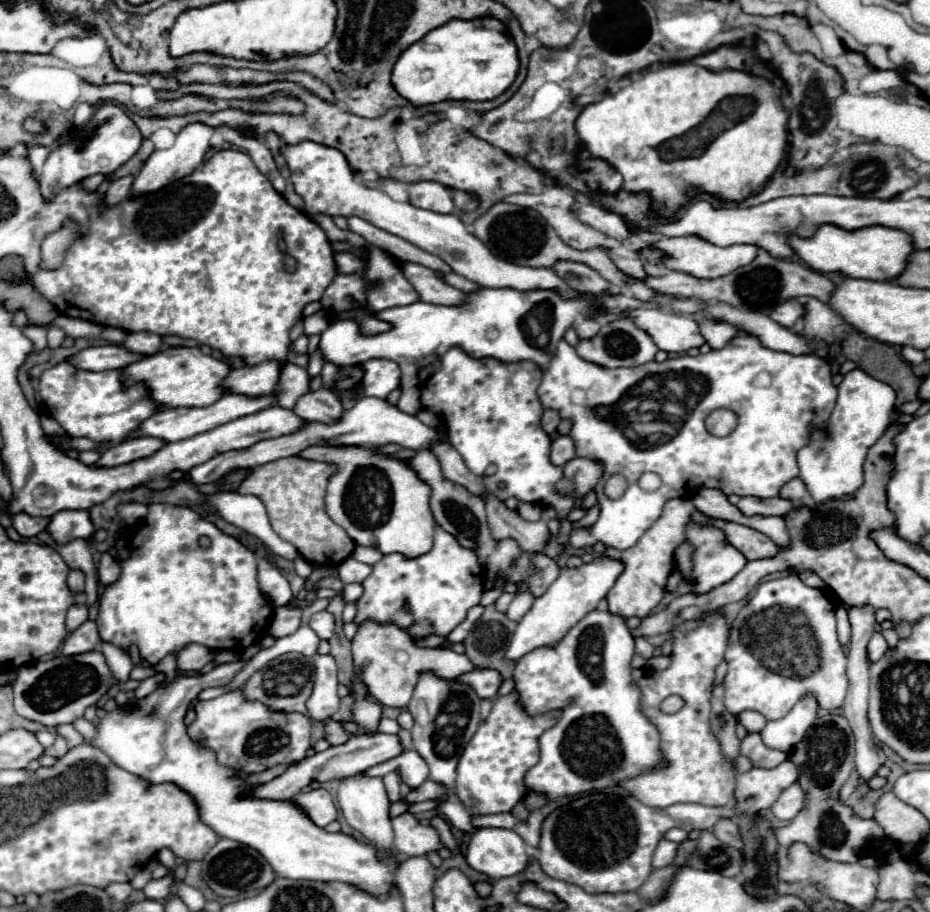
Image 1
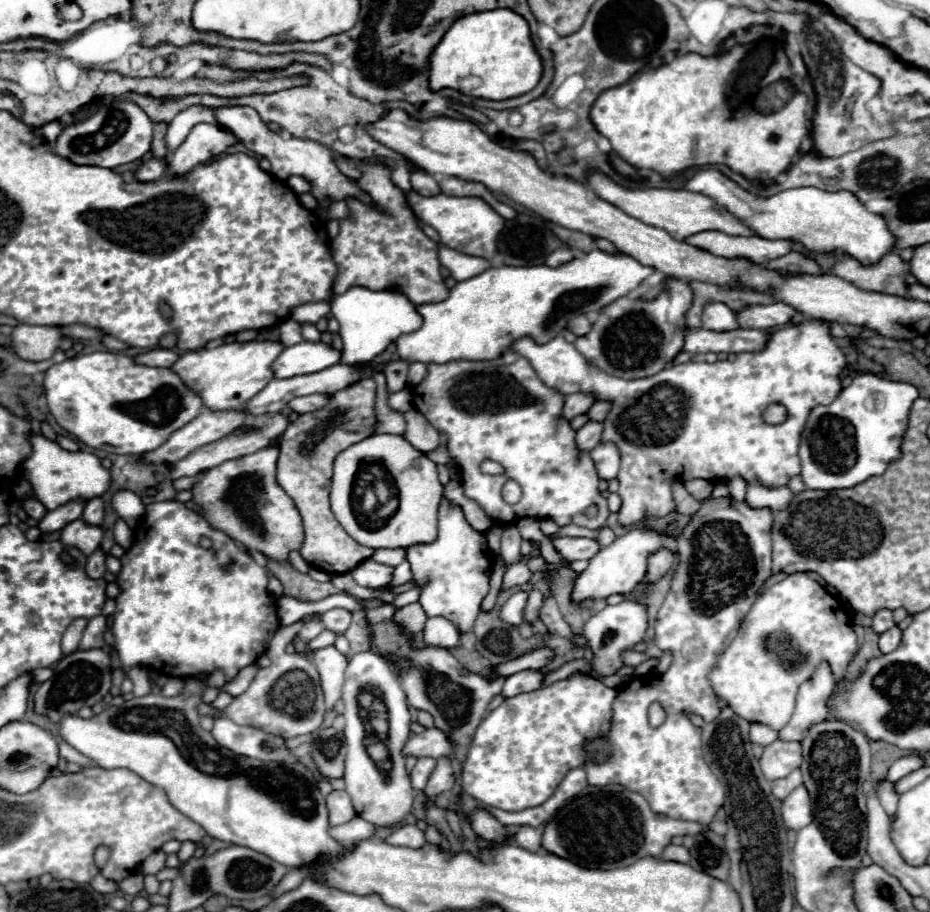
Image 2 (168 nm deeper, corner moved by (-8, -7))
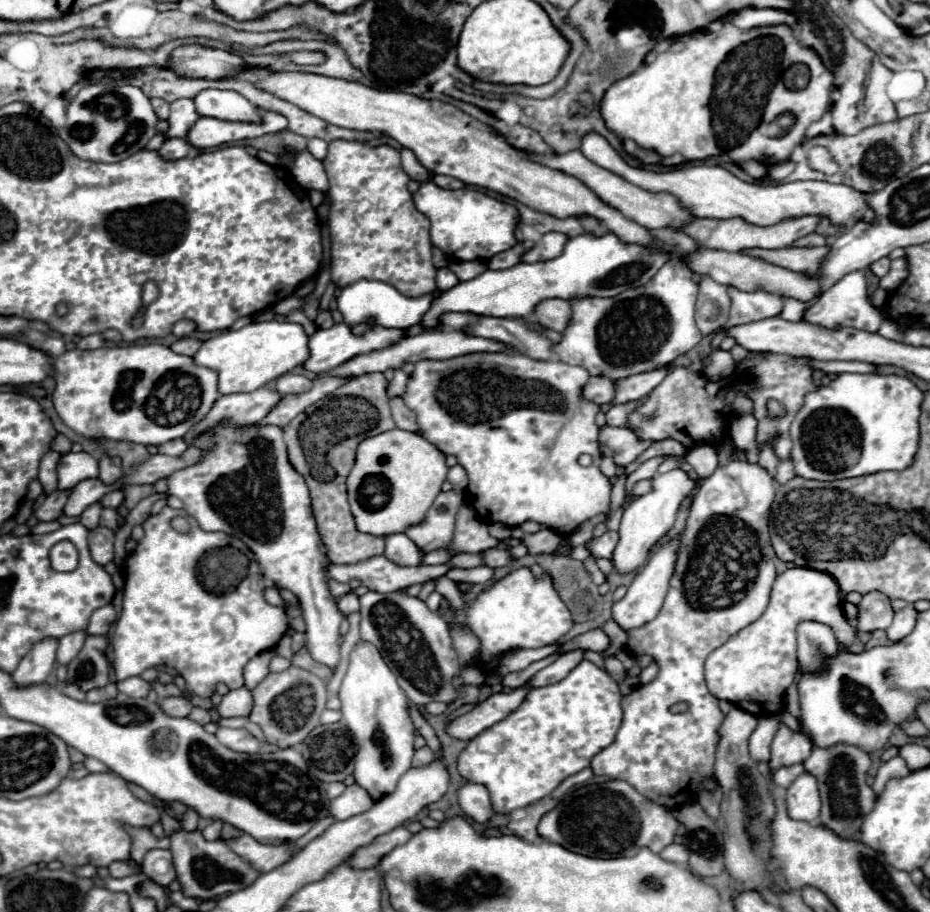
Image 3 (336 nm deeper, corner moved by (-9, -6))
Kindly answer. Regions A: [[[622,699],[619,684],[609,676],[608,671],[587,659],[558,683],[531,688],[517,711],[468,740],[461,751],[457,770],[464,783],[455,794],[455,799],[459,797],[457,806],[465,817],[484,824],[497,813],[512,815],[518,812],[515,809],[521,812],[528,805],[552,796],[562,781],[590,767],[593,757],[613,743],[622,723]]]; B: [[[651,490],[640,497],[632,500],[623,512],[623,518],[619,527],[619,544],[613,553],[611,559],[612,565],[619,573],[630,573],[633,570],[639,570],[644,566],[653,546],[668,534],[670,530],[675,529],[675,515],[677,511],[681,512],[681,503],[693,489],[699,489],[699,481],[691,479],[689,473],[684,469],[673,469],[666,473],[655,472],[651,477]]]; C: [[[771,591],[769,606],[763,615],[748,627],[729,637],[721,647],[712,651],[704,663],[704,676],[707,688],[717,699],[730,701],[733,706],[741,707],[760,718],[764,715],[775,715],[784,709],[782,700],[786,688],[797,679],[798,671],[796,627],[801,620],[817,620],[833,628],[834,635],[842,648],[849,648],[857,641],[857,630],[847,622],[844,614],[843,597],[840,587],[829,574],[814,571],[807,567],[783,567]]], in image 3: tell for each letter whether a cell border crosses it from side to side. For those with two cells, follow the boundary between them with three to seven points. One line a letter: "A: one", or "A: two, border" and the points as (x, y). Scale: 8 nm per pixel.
A: two, border (464, 780), (478, 782), (486, 788), (489, 793), (490, 805), (495, 813)
B: one
C: one

